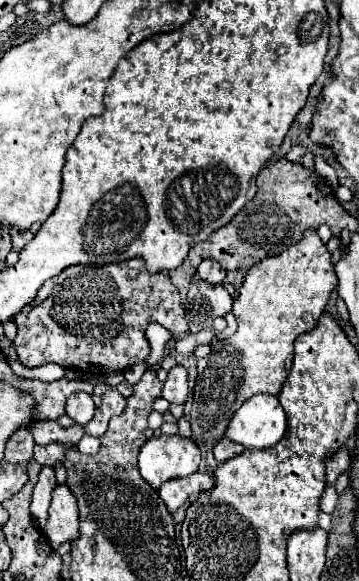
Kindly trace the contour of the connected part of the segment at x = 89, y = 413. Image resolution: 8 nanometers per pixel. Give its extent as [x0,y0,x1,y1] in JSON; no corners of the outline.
[66,392,94,426]

